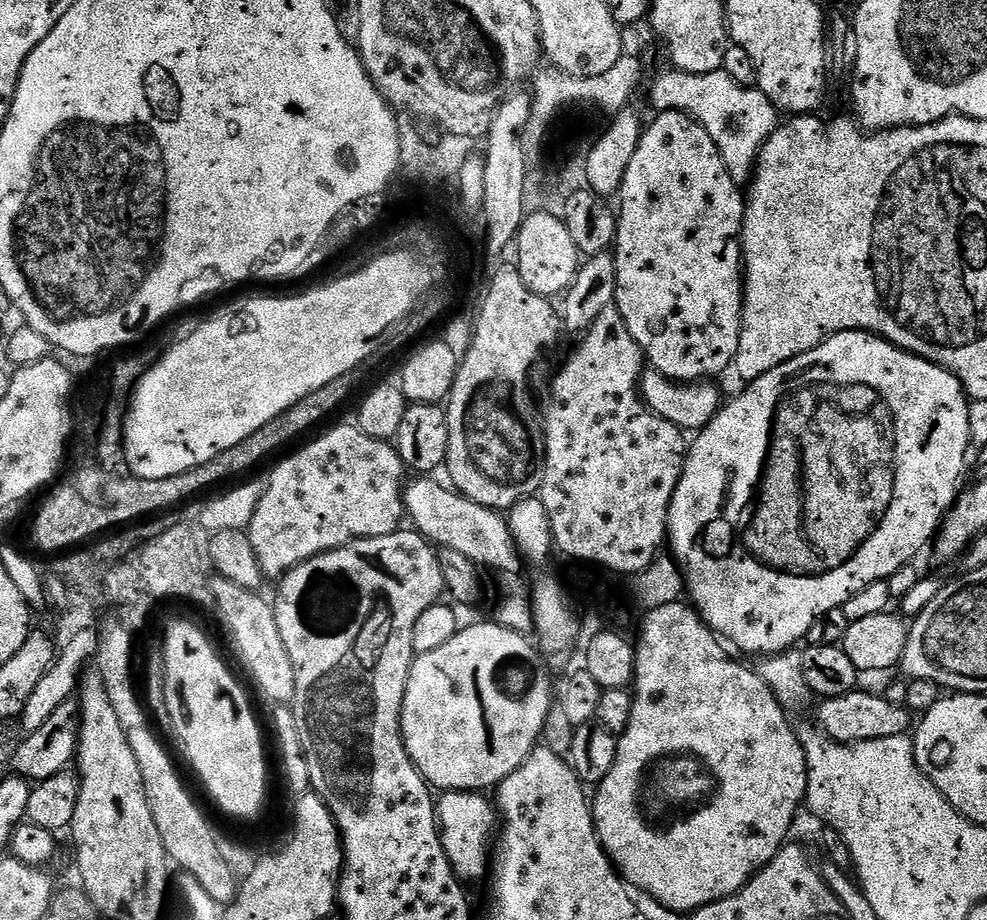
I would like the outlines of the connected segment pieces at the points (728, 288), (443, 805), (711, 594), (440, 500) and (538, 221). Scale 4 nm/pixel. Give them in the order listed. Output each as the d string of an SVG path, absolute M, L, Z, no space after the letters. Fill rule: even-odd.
M661 111L660 116L652 120L652 125L645 127L640 135L637 150L630 160L629 168L625 170L624 180L620 184L618 199L620 210L616 221L616 239L614 257L616 263L616 296L614 306L622 314L626 330L638 342L644 359L655 371L668 380L681 384L693 382L708 382L712 376L720 376L733 367L738 354L738 338L740 337L740 315L744 309L744 286L742 283L742 253L740 250L740 227L744 221L745 193L741 185L730 178L726 166L722 162L722 154L718 154L718 146L710 134L691 116L685 112Z
M446 792L436 800L436 819L440 841L453 871L461 881L485 879L490 868L490 845L498 824L493 801L474 792Z
M872 332L834 334L814 350L790 358L790 362L762 374L762 378L751 381L745 388L748 389L741 396L734 397L729 404L727 401L715 418L695 433L693 440L696 441L693 444L691 441L687 449L684 469L668 506L666 540L669 545L672 543L670 552L679 565L687 599L704 625L738 651L767 658L795 649L795 644L807 637L810 626L814 626L822 614L843 608L858 590L866 590L866 586L879 580L887 581L903 564L910 563L912 556L918 555L927 544L929 547L948 509L956 503L961 487L964 459L970 453L970 400L954 374Z
M416 478L404 489L404 511L411 527L425 540L440 548L449 548L470 558L481 569L497 568L500 572L516 572L522 557L508 530L507 519L499 511L484 508L468 500L451 487L439 484L436 478Z
M529 212L520 223L520 233L514 241L516 260L514 267L522 274L522 282L534 294L545 298L556 298L566 293L575 281L576 272L582 263L582 255L575 244L567 226L559 216L546 213Z

